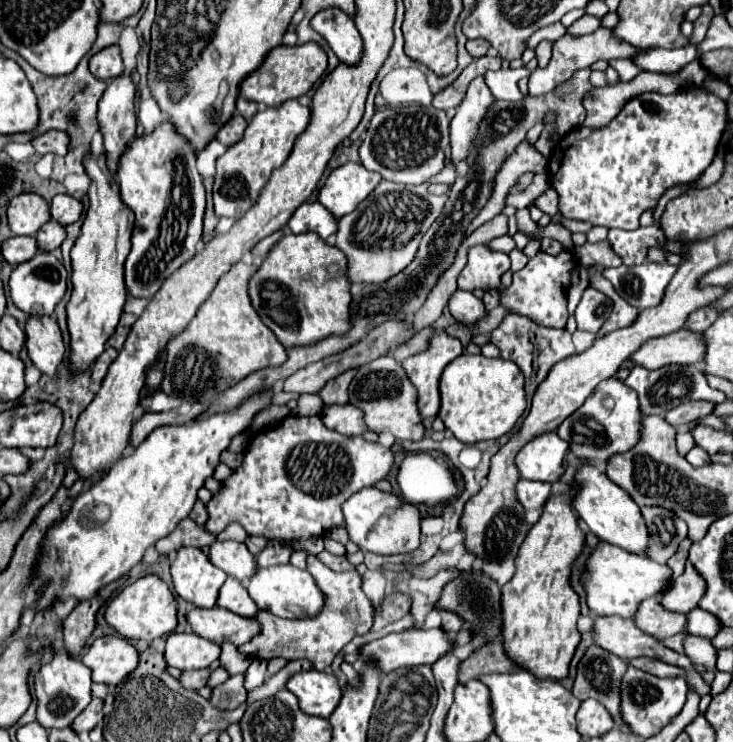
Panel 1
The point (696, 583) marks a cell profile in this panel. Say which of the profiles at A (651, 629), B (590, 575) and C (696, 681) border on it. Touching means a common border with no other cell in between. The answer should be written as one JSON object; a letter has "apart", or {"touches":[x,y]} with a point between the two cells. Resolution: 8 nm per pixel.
{"A":{"touches":[667,609]},"B":{"touches":[665,586]},"C":"apart"}

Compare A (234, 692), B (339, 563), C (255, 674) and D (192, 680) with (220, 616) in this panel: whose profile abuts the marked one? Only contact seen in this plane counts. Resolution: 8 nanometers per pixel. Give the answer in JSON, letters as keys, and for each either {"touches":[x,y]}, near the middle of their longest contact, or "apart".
{"A":"apart","B":"apart","C":"apart","D":"apart"}

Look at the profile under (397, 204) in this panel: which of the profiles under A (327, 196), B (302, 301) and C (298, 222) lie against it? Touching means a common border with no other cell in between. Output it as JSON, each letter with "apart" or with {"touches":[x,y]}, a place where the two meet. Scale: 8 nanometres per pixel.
{"A":{"touches":[360,201]},"B":{"touches":[346,262]},"C":{"touches":[336,226]}}

